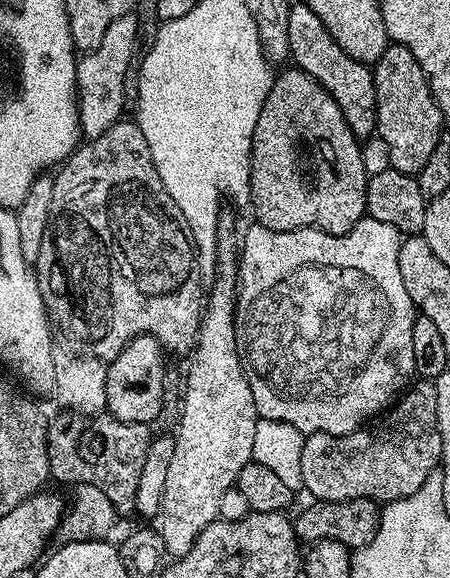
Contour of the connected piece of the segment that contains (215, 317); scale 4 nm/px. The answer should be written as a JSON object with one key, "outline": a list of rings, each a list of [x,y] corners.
{"outline":[[[229,211],[222,212],[220,232],[217,234],[217,271],[215,280],[208,286],[207,296],[203,301],[203,316],[201,319],[201,329],[197,332],[197,344],[191,350],[189,361],[189,378],[185,381],[185,402],[181,405],[181,422],[177,425],[175,430],[176,441],[174,443],[174,455],[171,458],[171,463],[168,464],[167,479],[163,486],[163,495],[161,501],[161,510],[155,518],[155,530],[161,536],[164,545],[164,552],[172,555],[174,558],[180,559],[189,548],[195,543],[195,539],[201,534],[203,530],[212,523],[218,520],[221,509],[221,500],[228,495],[229,489],[231,490],[236,486],[237,476],[243,467],[253,460],[253,448],[255,447],[255,427],[258,423],[257,408],[255,407],[255,399],[251,395],[251,387],[249,380],[243,375],[243,366],[241,364],[241,354],[237,352],[237,340],[235,339],[235,323],[233,316],[237,310],[237,266],[239,264],[239,237],[238,234],[233,234],[229,228],[233,225],[233,217]]]}

